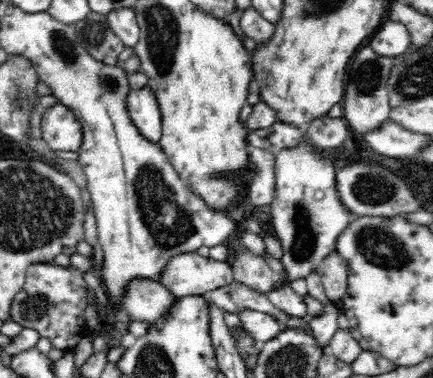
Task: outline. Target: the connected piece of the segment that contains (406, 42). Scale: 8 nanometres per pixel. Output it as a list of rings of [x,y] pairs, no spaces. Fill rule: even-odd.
[[[386,19],[366,44],[381,57],[399,59],[411,43],[409,30],[402,23]]]

